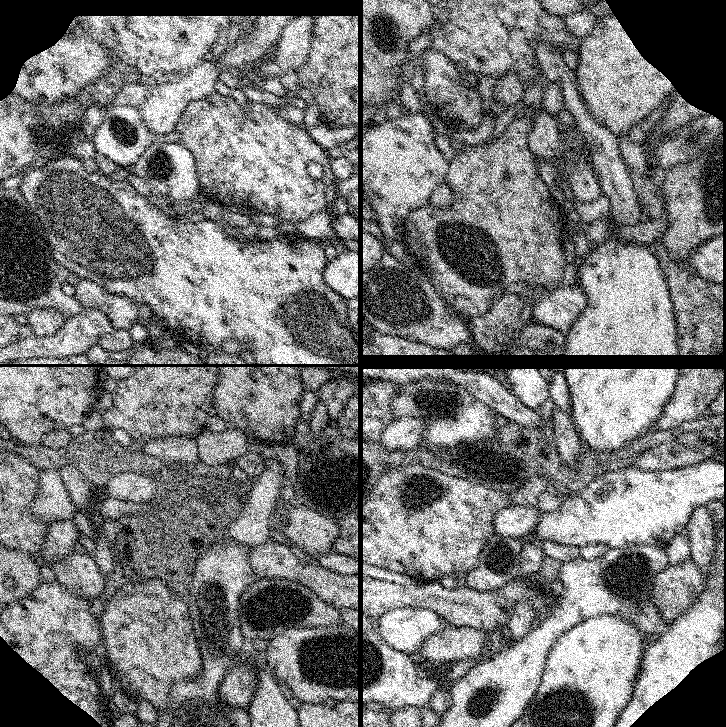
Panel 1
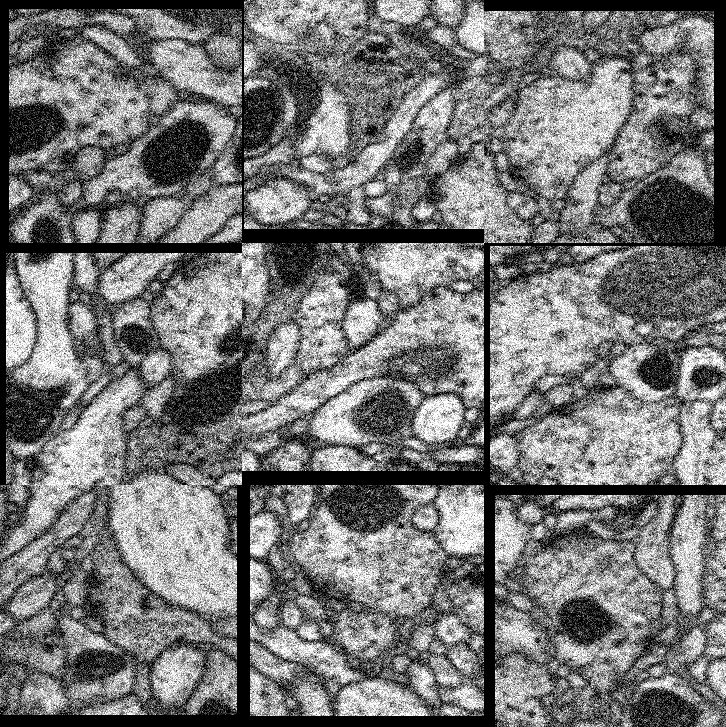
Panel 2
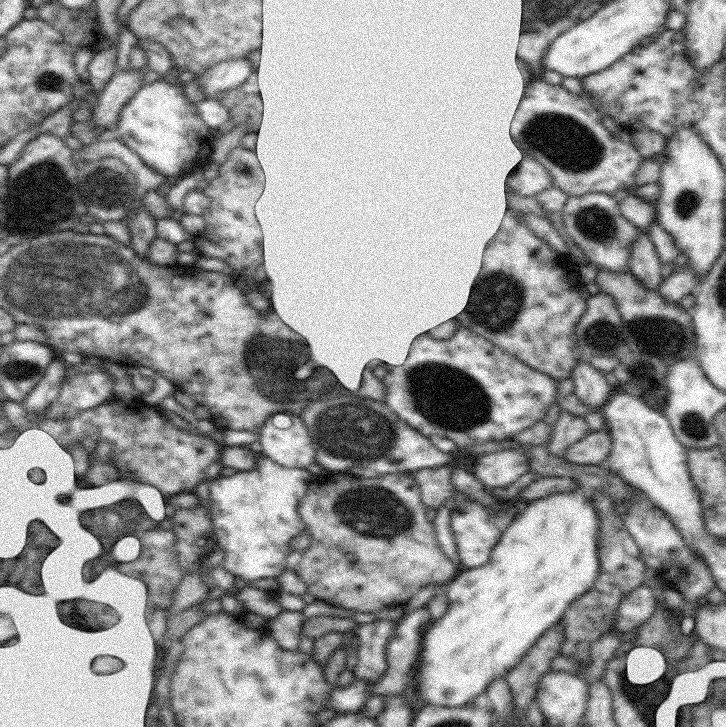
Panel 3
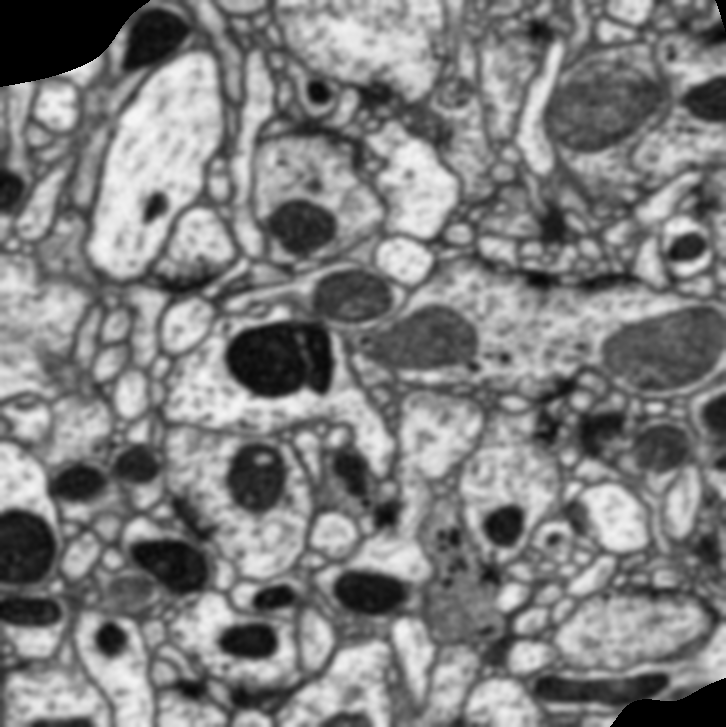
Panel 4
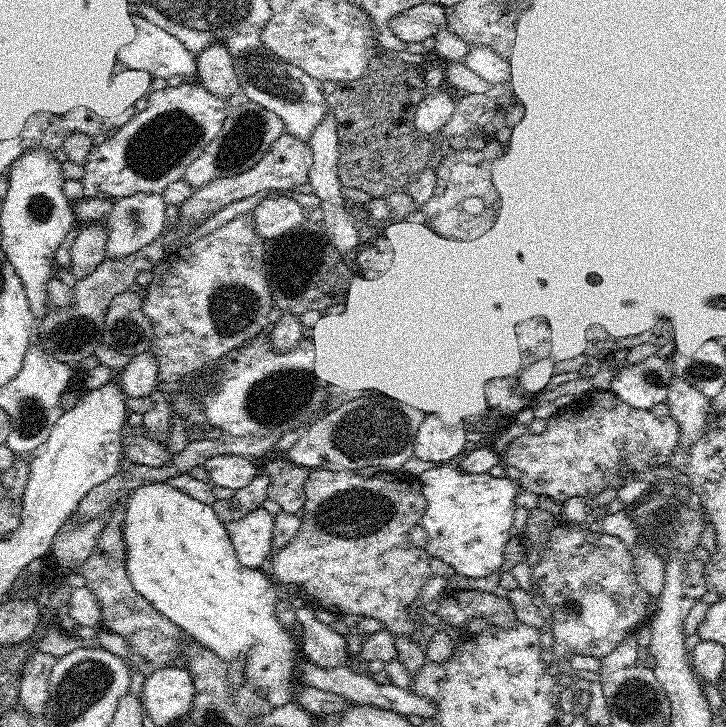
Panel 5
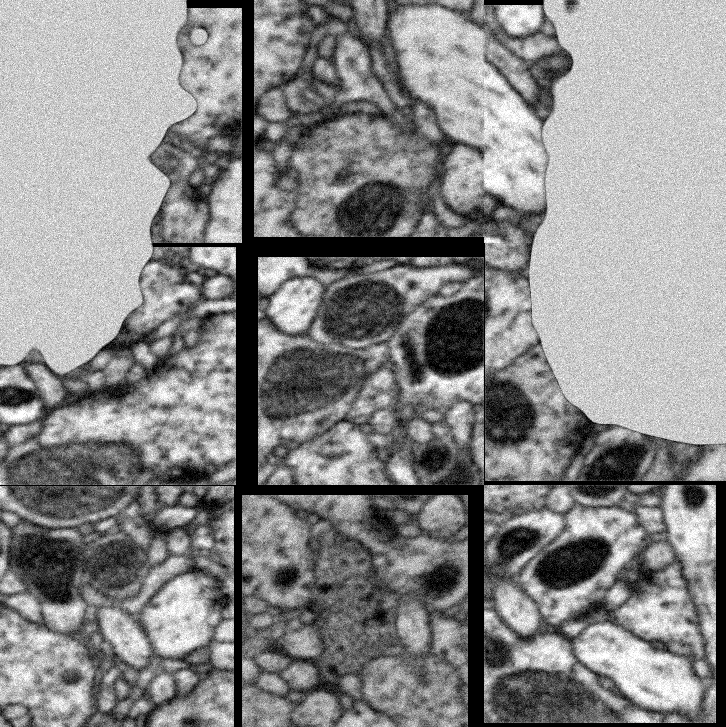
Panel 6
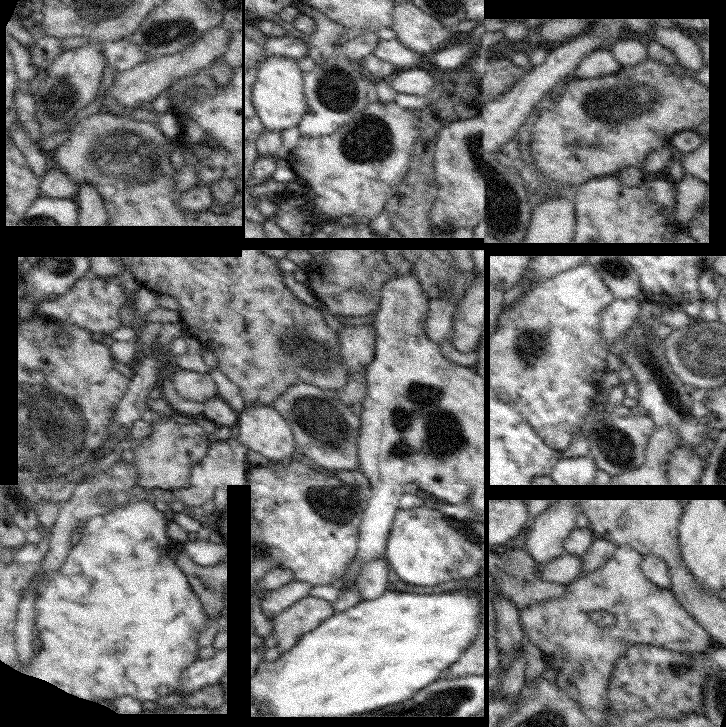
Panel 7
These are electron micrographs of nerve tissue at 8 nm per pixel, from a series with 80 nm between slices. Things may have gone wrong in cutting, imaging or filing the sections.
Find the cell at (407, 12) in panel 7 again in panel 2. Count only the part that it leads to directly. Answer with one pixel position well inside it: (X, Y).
(405, 1)

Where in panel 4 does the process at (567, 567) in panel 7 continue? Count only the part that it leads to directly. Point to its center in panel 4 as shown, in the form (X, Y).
(114, 328)

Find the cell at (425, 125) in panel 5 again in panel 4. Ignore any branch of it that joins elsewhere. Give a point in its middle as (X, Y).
(509, 596)

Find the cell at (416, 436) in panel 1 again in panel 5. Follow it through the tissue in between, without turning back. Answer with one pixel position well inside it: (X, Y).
(286, 330)

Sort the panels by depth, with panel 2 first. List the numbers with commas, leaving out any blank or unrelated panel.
2, 1, 5, 3, 6, 4, 7

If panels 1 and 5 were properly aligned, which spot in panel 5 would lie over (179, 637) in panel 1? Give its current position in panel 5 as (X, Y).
(294, 47)

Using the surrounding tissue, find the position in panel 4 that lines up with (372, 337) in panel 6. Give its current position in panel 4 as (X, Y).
(351, 324)

